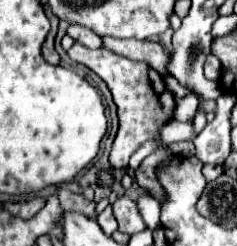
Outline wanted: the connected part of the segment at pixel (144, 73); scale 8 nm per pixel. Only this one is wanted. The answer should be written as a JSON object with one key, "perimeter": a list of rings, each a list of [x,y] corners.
{"perimeter":[[[74,44],[68,50],[68,56],[84,66],[88,66],[92,72],[96,72],[108,86],[108,90],[112,92],[114,104],[118,106],[118,118],[120,118],[120,128],[118,134],[114,138],[112,150],[110,150],[110,164],[116,170],[126,170],[128,168],[128,158],[146,142],[152,138],[158,138],[162,128],[172,120],[174,116],[174,96],[168,92],[166,94],[166,86],[162,80],[162,96],[156,92],[154,82],[152,82],[152,74],[160,76],[158,72],[154,72],[152,68],[148,68],[148,64],[140,64],[134,60],[128,60],[124,56],[116,56],[114,52],[108,52],[106,48],[98,48],[98,50],[90,50],[84,48],[82,44]]]}

